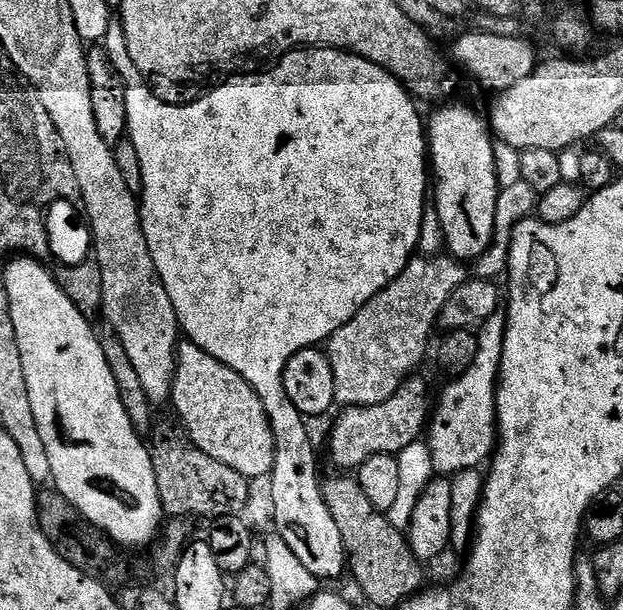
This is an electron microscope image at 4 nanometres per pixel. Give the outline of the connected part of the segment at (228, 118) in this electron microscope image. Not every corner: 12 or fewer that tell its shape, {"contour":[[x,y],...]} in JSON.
{"contour":[[110,31],[182,334],[259,395],[275,533],[347,569],[283,371],[413,260],[427,129],[302,47],[165,109]]}

